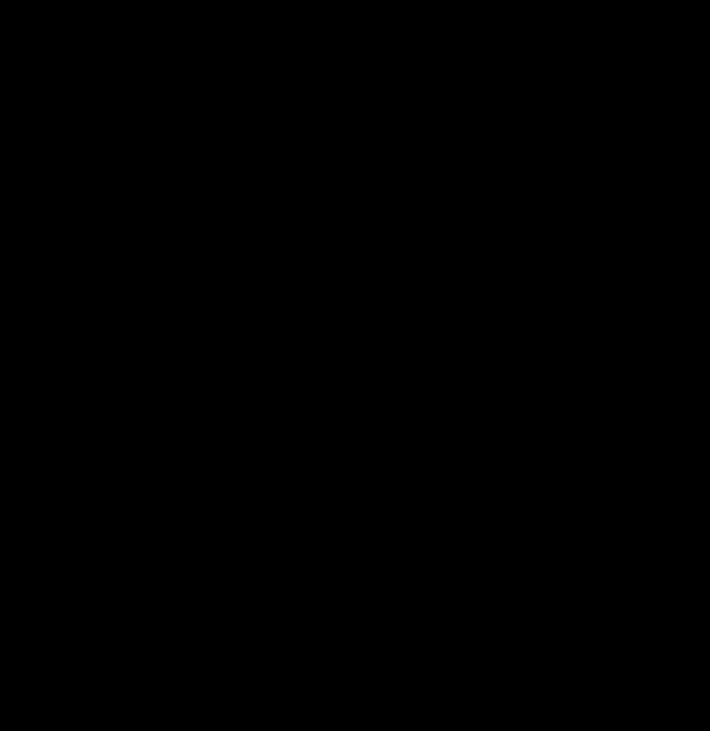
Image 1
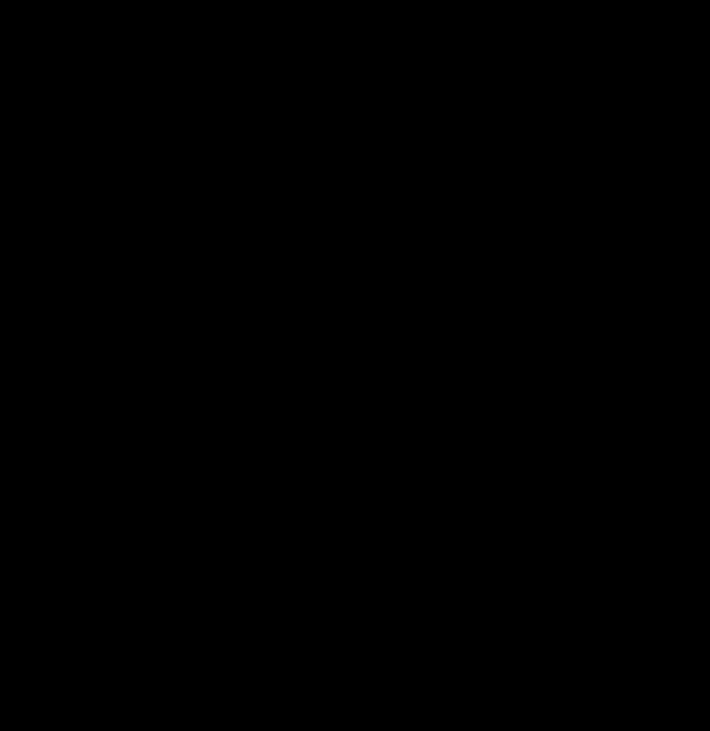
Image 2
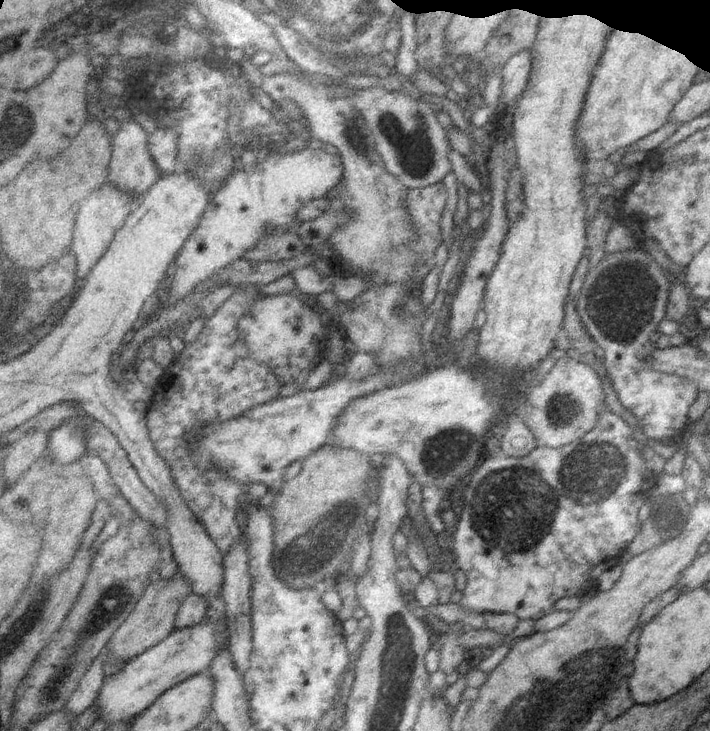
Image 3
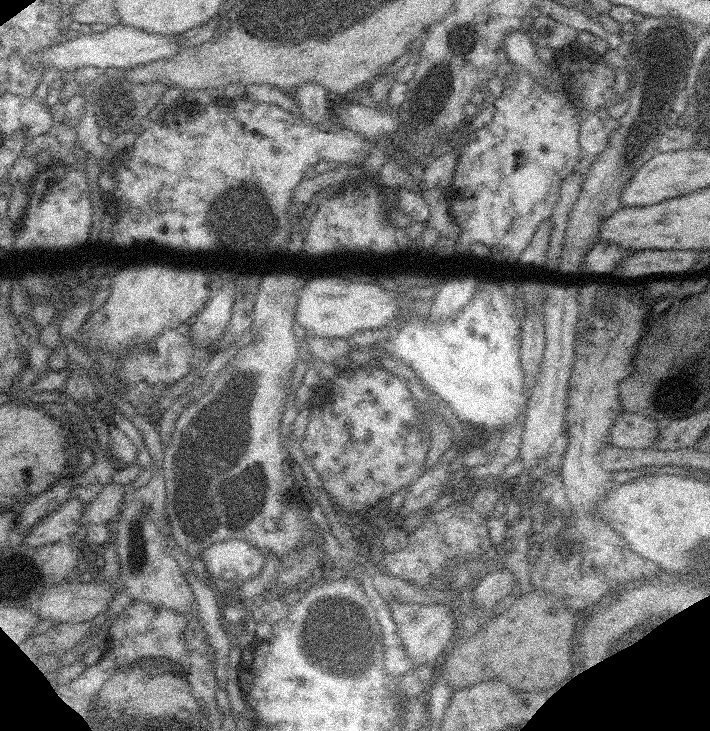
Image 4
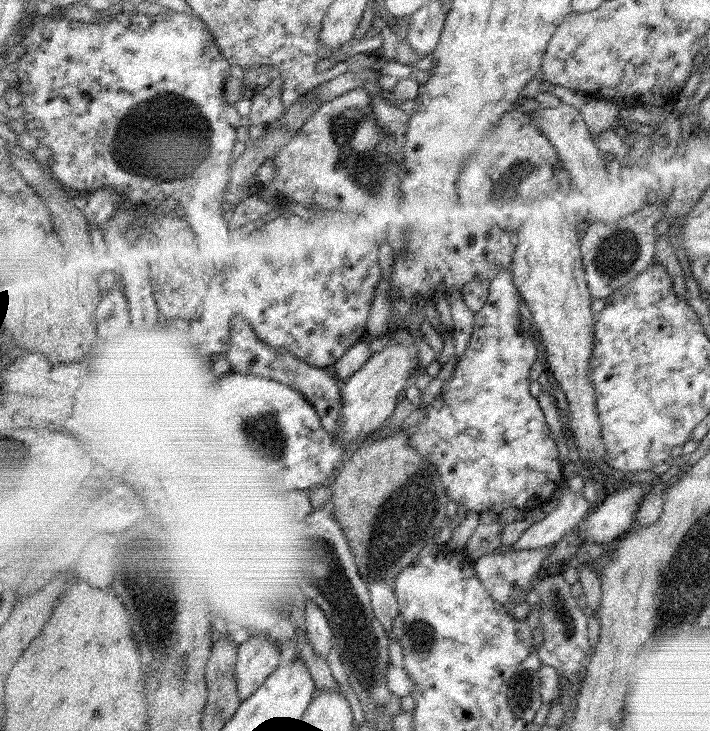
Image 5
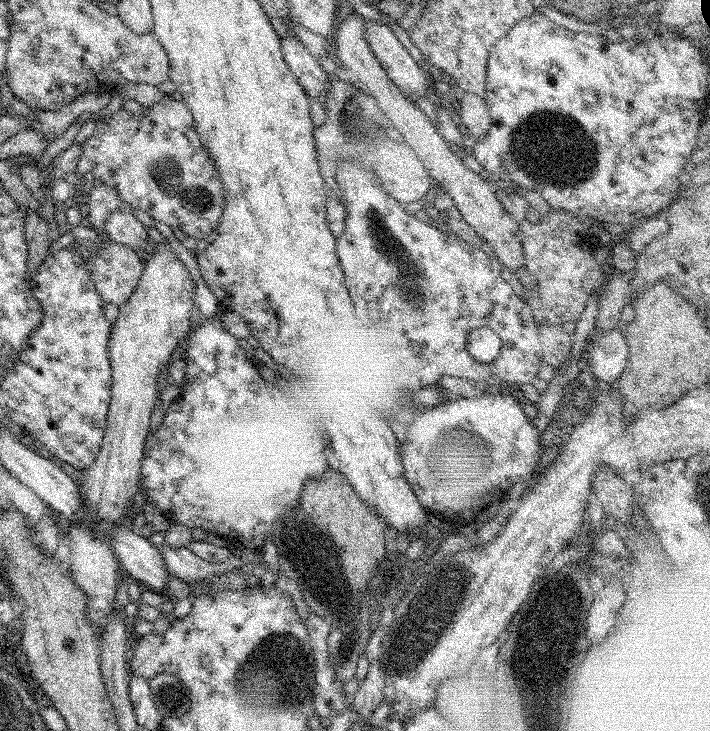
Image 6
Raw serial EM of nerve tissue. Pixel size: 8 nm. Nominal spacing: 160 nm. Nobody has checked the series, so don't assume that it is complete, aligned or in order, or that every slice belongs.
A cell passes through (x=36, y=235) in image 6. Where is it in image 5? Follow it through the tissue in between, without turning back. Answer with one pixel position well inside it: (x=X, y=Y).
(x=691, y=180)

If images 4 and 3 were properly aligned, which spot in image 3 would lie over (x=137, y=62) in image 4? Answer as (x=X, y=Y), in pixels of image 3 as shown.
(x=668, y=580)

